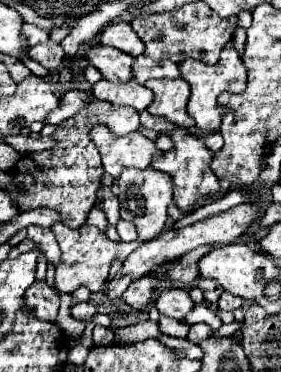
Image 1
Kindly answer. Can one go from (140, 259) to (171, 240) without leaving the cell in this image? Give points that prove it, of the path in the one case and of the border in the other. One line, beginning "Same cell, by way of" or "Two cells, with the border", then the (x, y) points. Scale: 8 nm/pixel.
Same cell, by way of (157, 247)

